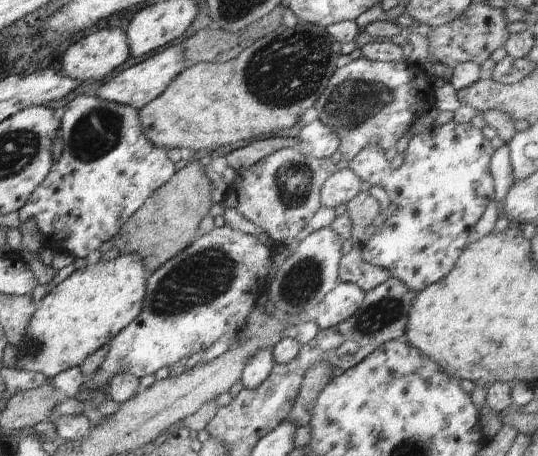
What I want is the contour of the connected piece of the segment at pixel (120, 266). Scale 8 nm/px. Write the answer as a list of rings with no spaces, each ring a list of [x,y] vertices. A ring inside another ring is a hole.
[[[133,253],[121,254],[111,261],[101,259],[95,264],[74,270],[38,303],[24,339],[16,346],[18,370],[38,371],[49,378],[71,367],[80,367],[88,355],[98,351],[102,345],[110,344],[110,340],[144,309],[148,274],[143,259]]]

